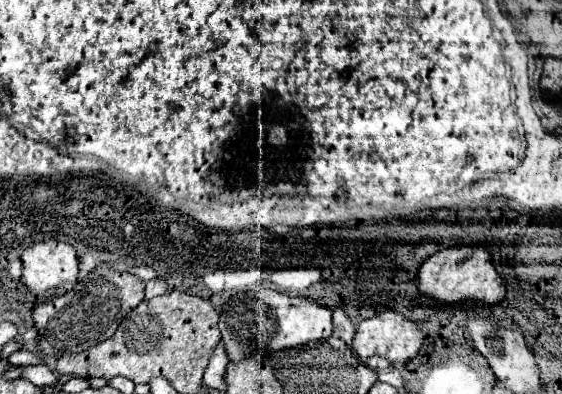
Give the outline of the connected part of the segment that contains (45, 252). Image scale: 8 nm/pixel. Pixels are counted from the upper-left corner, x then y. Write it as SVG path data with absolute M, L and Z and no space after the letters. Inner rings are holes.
M45 239L27 247L21 255L23 283L35 295L77 281L77 253L69 243Z

